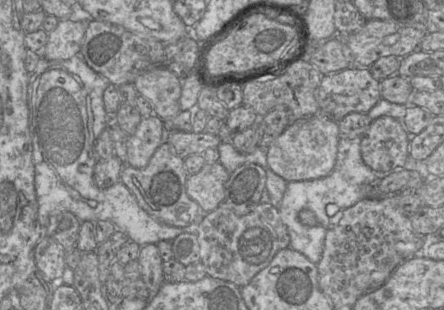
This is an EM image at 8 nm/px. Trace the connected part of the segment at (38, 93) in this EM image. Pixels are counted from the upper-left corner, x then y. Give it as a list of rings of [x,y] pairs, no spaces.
[[[80,54],[62,61],[49,61],[40,56],[35,70],[29,73],[28,109],[34,186],[41,227],[47,227],[53,212],[68,211],[81,222],[110,221],[139,246],[159,241],[172,242],[182,233],[197,235],[205,214],[199,215],[186,227],[169,226],[146,213],[122,182],[118,181],[107,189],[100,189],[95,184],[95,144],[102,131],[109,127],[110,116],[104,107],[103,94],[110,84],[107,78],[90,68]]]

